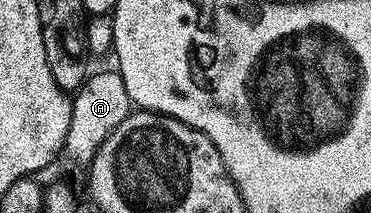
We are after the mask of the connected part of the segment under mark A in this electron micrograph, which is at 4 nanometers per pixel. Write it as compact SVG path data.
M117 70L94 71L87 77L84 85L76 91L72 104L71 124L61 154L71 165L87 168L97 155L98 148L131 113L133 105L127 96L126 85L123 84L120 71Z

